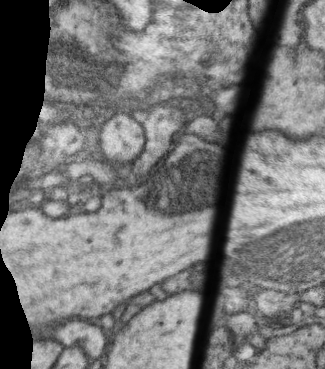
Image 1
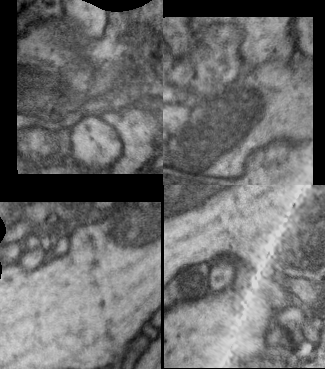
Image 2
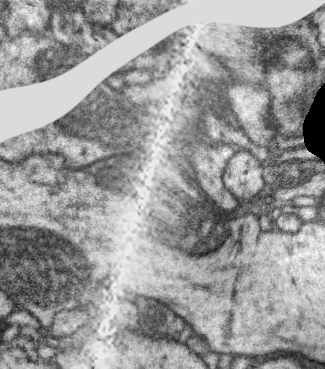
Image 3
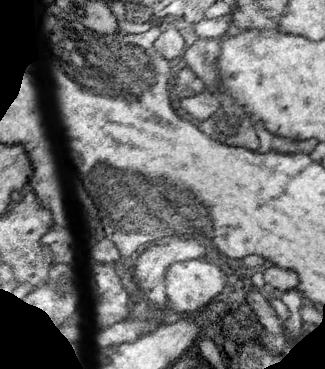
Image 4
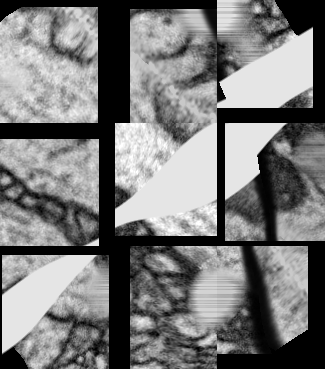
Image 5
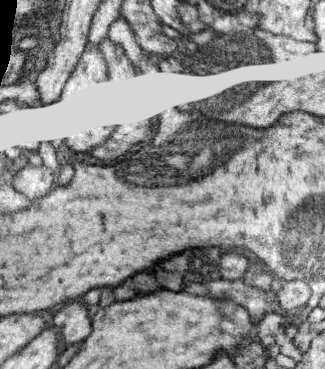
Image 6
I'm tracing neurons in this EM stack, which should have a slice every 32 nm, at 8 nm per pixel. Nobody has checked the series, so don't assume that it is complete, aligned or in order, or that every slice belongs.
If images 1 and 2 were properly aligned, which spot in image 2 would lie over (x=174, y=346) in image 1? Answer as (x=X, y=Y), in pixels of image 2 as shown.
(x=180, y=361)

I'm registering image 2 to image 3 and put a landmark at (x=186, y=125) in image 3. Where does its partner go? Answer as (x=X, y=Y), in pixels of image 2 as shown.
(x=139, y=100)

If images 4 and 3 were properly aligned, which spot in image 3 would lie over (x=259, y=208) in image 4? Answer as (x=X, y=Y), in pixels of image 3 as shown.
(x=235, y=282)

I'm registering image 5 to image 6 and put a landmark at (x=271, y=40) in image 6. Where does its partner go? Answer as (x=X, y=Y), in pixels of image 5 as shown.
(x=308, y=187)

